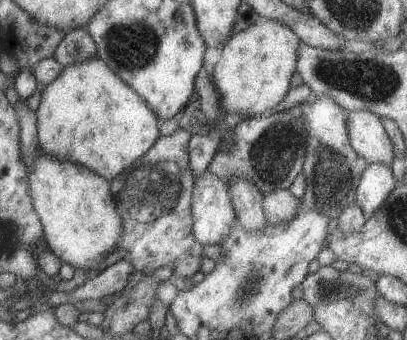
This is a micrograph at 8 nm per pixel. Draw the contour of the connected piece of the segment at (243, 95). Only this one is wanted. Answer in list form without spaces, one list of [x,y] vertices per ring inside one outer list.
[[[258,17],[246,29],[232,35],[221,46],[220,58],[212,68],[212,82],[219,97],[219,106],[222,111],[237,114],[242,119],[264,115],[282,101],[290,88],[290,76],[296,71],[296,48],[299,38],[288,26],[284,26],[278,20],[268,20]]]

